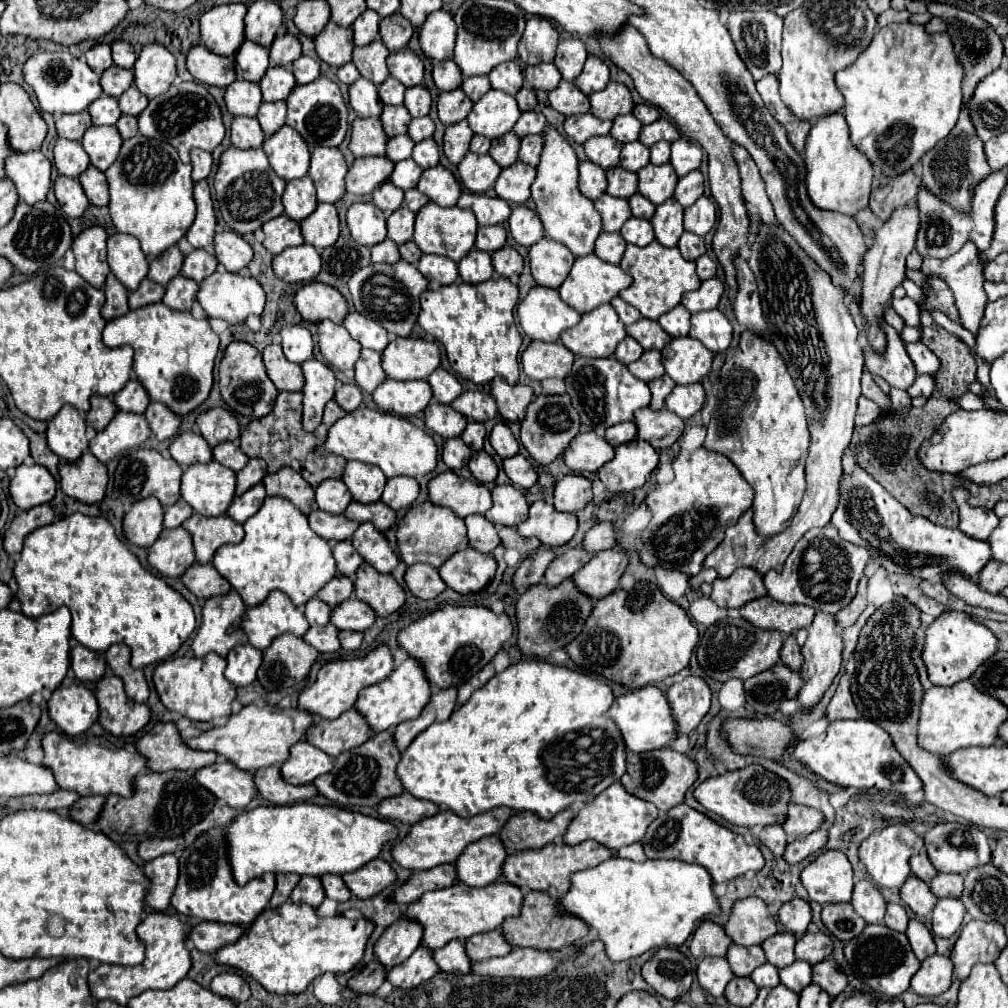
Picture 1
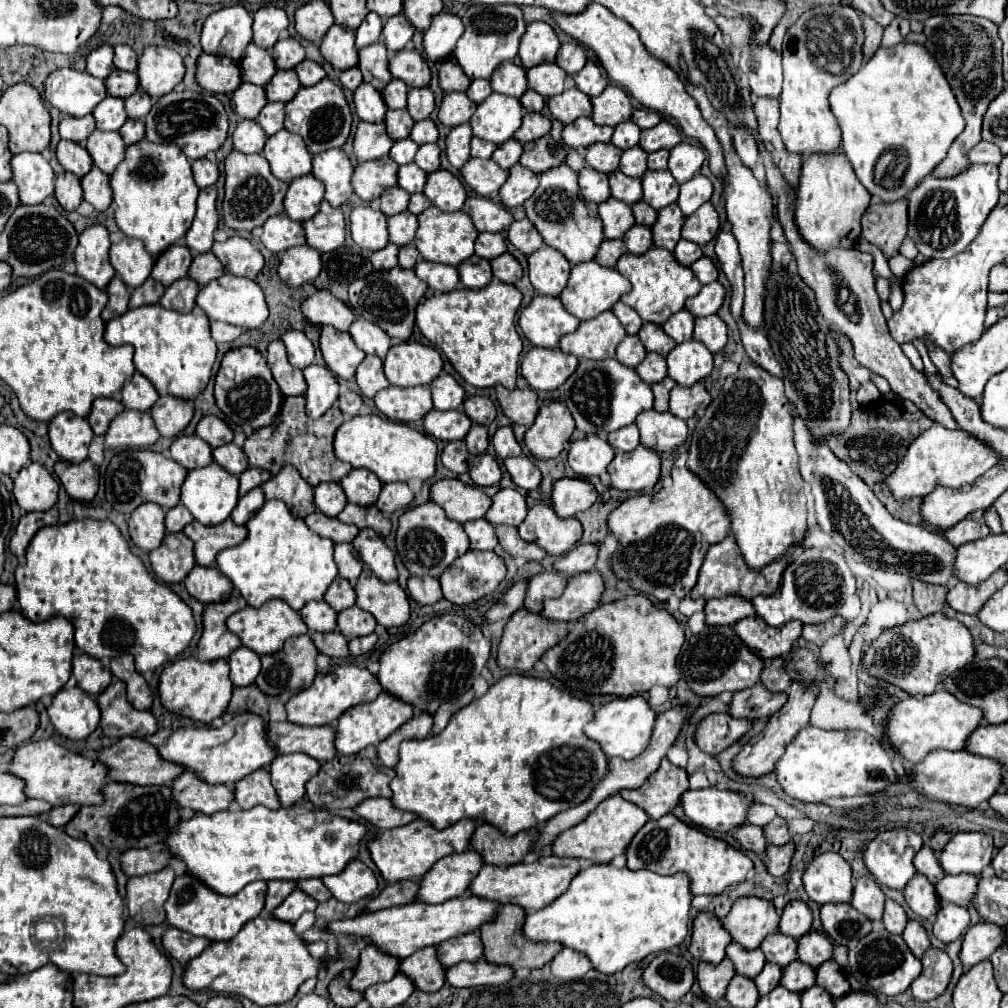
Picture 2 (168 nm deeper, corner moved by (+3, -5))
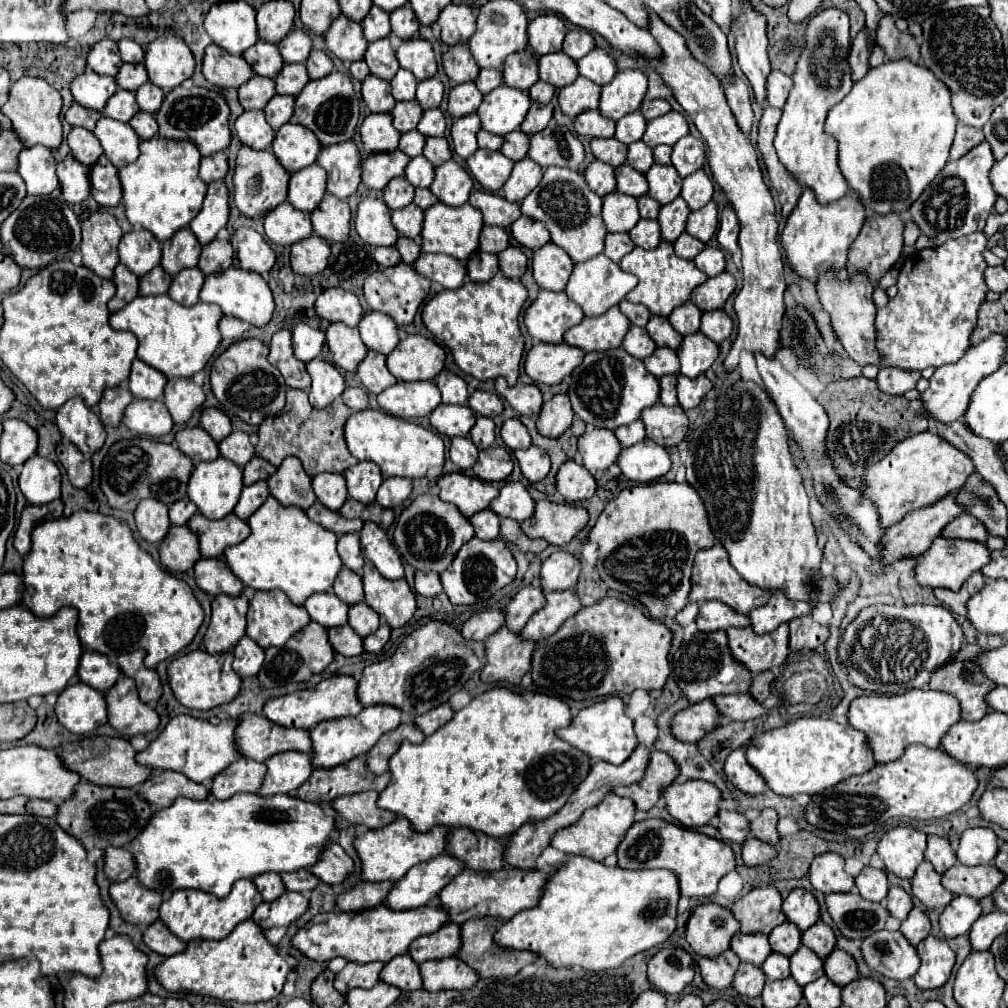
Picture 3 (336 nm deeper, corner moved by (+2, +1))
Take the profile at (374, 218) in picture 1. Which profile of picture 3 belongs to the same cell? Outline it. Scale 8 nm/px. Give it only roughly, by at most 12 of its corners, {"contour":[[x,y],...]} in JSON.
{"contour":[[363,199],[355,229],[373,245],[395,245],[399,233],[391,209]]}

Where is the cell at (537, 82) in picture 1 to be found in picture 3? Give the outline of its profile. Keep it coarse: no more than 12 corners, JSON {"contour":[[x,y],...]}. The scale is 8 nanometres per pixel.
{"contour":[[563,51],[539,59],[539,77],[561,89],[579,77]]}

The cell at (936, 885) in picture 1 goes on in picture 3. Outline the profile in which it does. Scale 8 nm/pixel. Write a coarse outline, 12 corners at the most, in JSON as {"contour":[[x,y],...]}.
{"contour":[[953,865],[943,885],[983,899],[1005,875],[993,865]]}

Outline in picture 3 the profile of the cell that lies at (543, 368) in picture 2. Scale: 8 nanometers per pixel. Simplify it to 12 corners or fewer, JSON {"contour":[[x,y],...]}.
{"contour":[[535,343],[525,357],[533,383],[557,385],[583,361],[567,343]]}

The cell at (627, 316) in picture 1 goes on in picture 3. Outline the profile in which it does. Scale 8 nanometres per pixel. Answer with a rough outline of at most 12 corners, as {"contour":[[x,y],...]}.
{"contour":[[623,299],[619,309],[633,325],[645,327],[651,313],[645,305]]}

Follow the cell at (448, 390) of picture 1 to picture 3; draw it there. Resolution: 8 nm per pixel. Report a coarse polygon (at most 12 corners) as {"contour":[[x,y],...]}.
{"contour":[[441,371],[435,383],[443,403],[467,403],[467,383],[449,371]]}

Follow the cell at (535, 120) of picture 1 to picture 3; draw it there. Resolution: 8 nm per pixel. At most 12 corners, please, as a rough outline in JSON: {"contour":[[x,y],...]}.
{"contour":[[533,103],[521,131],[535,135],[553,117],[551,105]]}

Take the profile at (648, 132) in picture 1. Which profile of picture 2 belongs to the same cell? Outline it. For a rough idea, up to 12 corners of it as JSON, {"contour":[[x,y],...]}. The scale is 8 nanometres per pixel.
{"contour":[[660,121],[642,131],[640,147],[646,153],[672,149],[682,141],[678,129]]}

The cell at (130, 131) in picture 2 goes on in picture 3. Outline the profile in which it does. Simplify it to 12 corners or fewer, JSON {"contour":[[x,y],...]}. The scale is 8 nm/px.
{"contour":[[139,111],[129,125],[141,139],[157,135],[153,113]]}

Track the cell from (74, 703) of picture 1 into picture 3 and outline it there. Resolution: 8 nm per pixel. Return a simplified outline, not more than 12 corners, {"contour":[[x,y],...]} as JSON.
{"contour":[[69,685],[55,705],[59,723],[91,733],[107,723],[105,695]]}

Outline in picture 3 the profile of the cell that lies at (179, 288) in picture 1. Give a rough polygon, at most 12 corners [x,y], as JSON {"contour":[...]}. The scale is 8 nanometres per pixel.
{"contour":[[197,267],[173,277],[167,295],[181,305],[195,305],[205,275]]}

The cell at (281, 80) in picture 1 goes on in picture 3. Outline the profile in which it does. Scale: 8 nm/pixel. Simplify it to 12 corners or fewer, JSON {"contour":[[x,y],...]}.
{"contour":[[305,63],[283,65],[277,93],[295,97],[307,85]]}

